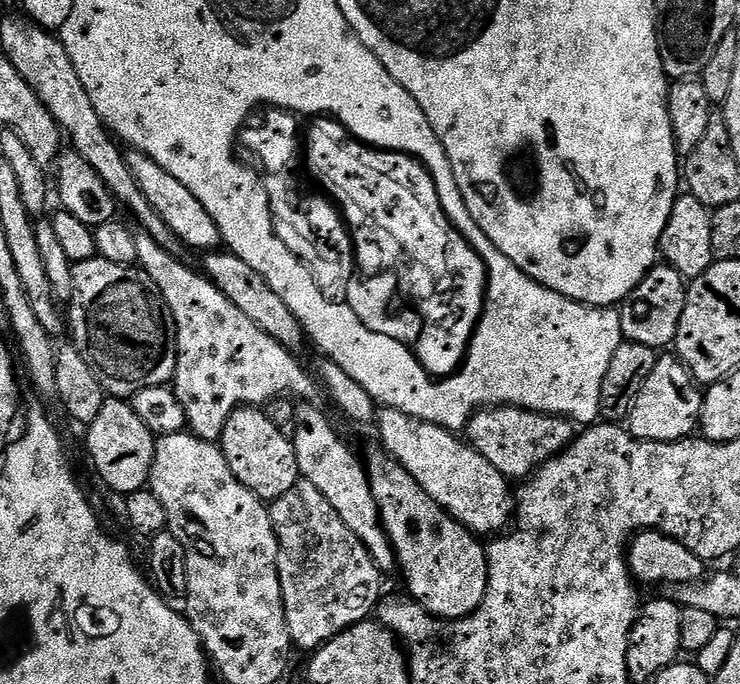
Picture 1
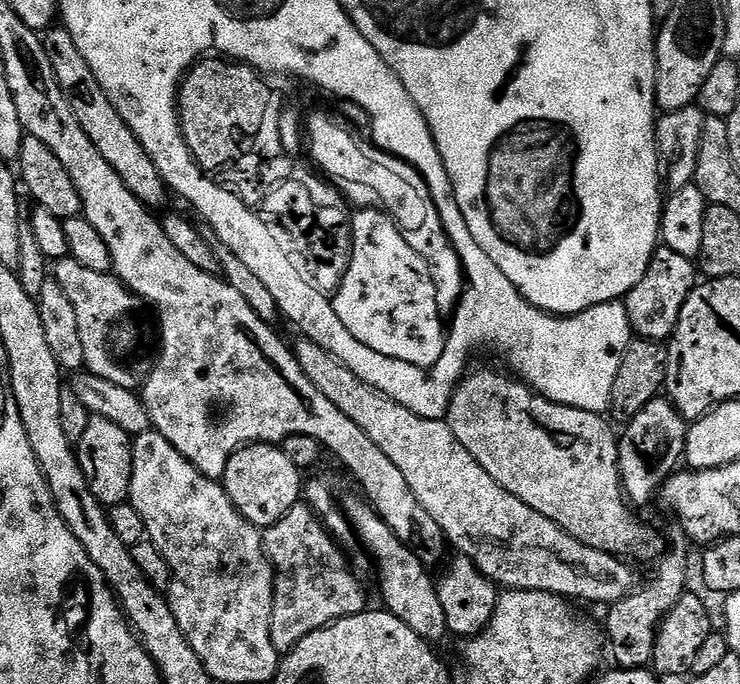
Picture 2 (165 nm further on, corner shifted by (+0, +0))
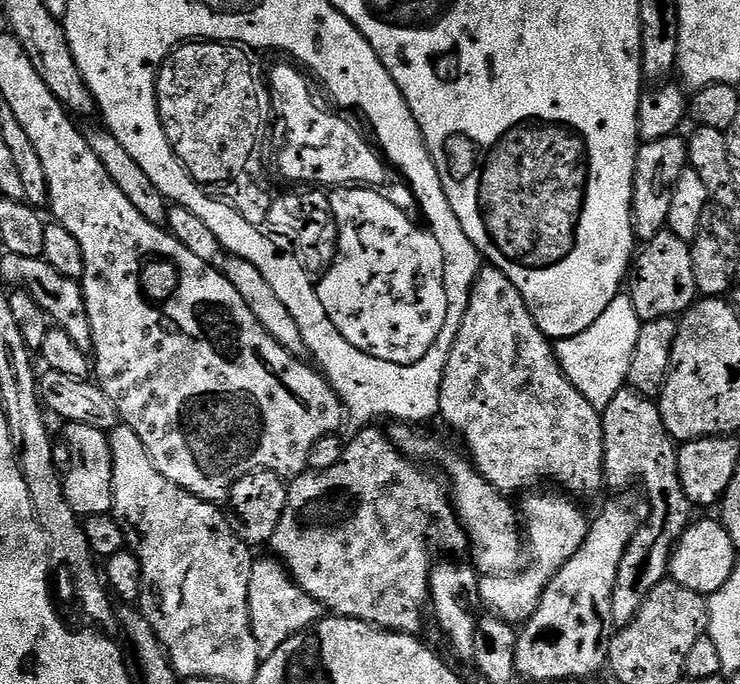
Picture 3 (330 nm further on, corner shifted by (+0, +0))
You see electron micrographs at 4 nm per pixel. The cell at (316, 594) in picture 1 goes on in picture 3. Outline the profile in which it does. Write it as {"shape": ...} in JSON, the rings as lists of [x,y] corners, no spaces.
{"shape":[[[257,559],[253,563],[250,574],[250,598],[248,599],[250,626],[254,634],[254,642],[258,642],[261,657],[274,654],[274,650],[278,650],[282,642],[294,638],[294,634],[305,632],[322,616],[319,602],[310,598],[306,590],[299,588],[279,559],[271,559]]]}

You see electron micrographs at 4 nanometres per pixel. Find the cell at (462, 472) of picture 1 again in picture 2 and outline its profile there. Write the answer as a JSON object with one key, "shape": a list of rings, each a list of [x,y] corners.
{"shape":[[[300,338],[297,341],[297,344],[294,344],[294,351],[298,366],[302,366],[302,374],[306,374],[306,378],[310,378],[310,382],[314,382],[314,386],[318,386],[318,390],[322,390],[322,394],[326,394],[326,398],[330,398],[330,402],[334,402],[334,406],[338,406],[338,410],[342,410],[342,414],[346,414],[346,418],[350,418],[350,422],[354,422],[354,426],[363,430],[366,438],[370,438],[370,442],[374,442],[374,446],[378,446],[378,450],[382,450],[382,454],[386,454],[386,458],[390,458],[390,462],[394,462],[394,466],[398,466],[398,470],[402,470],[402,475],[406,477],[410,490],[414,490],[414,498],[418,498],[418,502],[422,502],[424,509],[430,513],[430,518],[434,518],[434,522],[438,522],[438,526],[444,531],[445,540],[453,549],[457,548],[455,551],[459,555],[465,556],[467,560],[472,560],[476,569],[486,579],[504,590],[549,592],[555,596],[571,598],[573,601],[589,600],[592,604],[604,604],[603,606],[614,605],[636,591],[638,587],[636,576],[624,565],[627,563],[621,557],[612,556],[602,550],[594,550],[590,546],[582,546],[582,542],[578,542],[578,538],[570,538],[570,534],[566,534],[566,530],[562,530],[554,522],[550,522],[550,518],[542,518],[542,514],[538,514],[538,510],[530,510],[530,506],[526,506],[526,502],[514,498],[514,494],[510,494],[510,490],[498,486],[498,482],[494,482],[494,478],[490,478],[490,474],[486,474],[486,470],[482,470],[482,466],[478,466],[478,462],[474,462],[474,458],[466,450],[466,446],[462,446],[462,442],[458,442],[458,438],[454,438],[454,434],[448,429],[444,420],[418,418],[418,414],[414,414],[414,410],[406,410],[406,406],[398,406],[398,402],[394,402],[394,398],[386,398],[386,394],[382,394],[382,390],[374,390],[374,386],[366,386],[366,382],[362,382],[362,378],[358,378],[358,374],[354,374],[354,370],[342,366],[342,362],[338,362],[338,358],[334,358],[334,354],[322,350],[322,346],[318,346],[313,340]]]}

